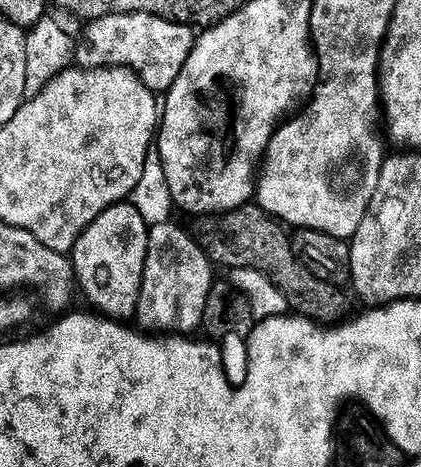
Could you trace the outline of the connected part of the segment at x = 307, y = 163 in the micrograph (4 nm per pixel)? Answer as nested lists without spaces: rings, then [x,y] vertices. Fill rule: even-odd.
[[[373,24],[373,28],[369,28],[369,36],[357,37],[357,32],[353,32],[353,36],[315,44],[320,80],[308,97],[309,105],[298,116],[290,115],[274,131],[263,153],[259,179],[255,184],[255,200],[258,205],[267,205],[268,215],[286,225],[298,224],[296,227],[301,230],[315,228],[336,240],[352,241],[375,194],[381,163],[387,155],[387,149],[381,145],[383,101],[379,79],[381,46],[384,43],[381,24]]]

